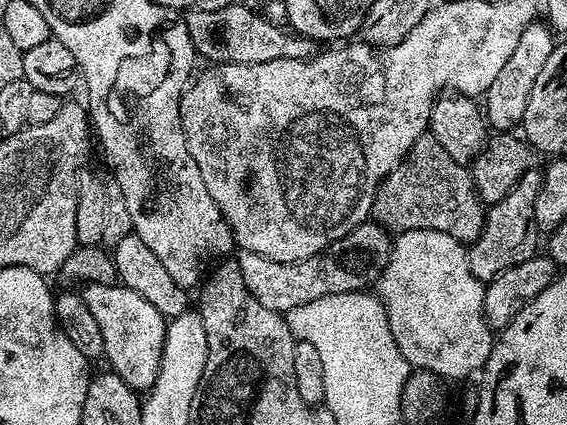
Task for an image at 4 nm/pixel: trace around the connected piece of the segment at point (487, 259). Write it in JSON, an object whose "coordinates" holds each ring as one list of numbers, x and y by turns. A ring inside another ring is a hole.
{"coordinates":[[532,167,521,175,521,179,508,193,505,199,492,204,483,218,483,230,476,241,470,242,467,258,473,275,484,283,492,281,501,271,509,267,517,267,517,263,525,263,536,256,537,249,527,245,527,232,532,232,535,216,533,207,537,199,537,191,541,191,542,172]]}

